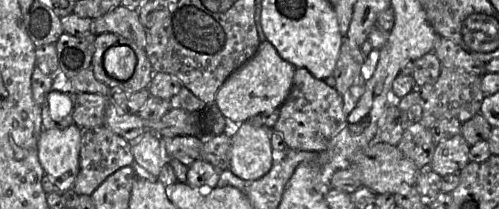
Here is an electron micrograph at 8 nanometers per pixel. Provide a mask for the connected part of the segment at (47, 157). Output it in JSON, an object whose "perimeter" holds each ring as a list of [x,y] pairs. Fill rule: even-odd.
{"perimeter":[[[75,123],[65,128],[43,129],[38,139],[38,159],[61,193],[72,189],[79,172],[81,130]]]}

